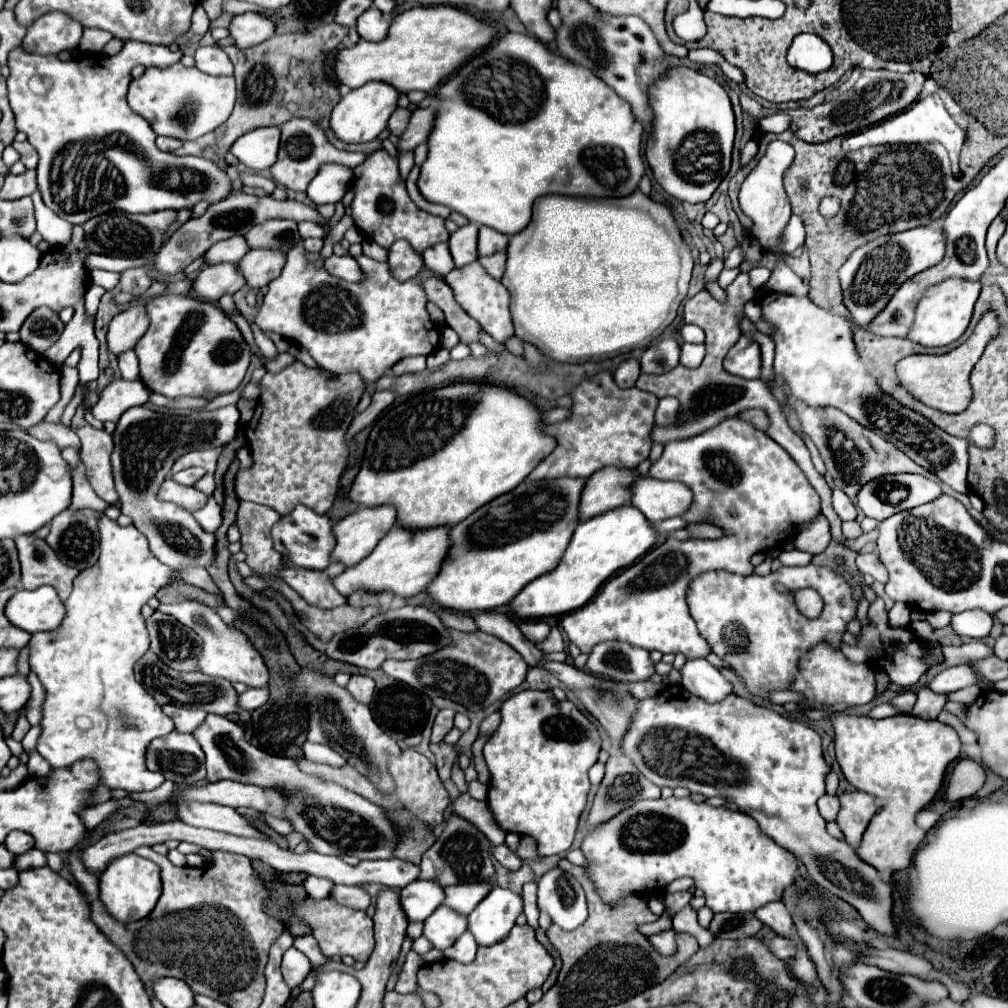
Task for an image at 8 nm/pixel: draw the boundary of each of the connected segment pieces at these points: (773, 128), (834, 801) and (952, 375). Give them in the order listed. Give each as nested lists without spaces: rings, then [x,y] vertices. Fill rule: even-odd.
[[[774,113],[760,119],[760,129],[764,133],[782,133],[790,127],[790,115],[786,113]]]
[[[822,795],[818,799],[818,809],[826,821],[834,821],[840,811],[840,799],[836,795]]]
[[[986,311],[982,319],[978,321],[974,333],[968,337],[966,343],[952,349],[944,355],[908,355],[898,365],[898,379],[904,389],[908,389],[916,399],[920,399],[924,405],[934,407],[938,411],[946,413],[962,413],[962,409],[970,403],[972,391],[970,391],[970,371],[976,365],[978,357],[984,353],[986,345],[1000,335],[1000,319],[996,311]]]

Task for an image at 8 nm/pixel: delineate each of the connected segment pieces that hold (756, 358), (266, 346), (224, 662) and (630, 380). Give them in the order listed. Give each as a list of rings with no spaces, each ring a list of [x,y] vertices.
[[[746,333],[740,335],[736,345],[728,351],[724,359],[724,369],[744,379],[760,377],[760,347],[752,339],[752,335],[746,335]]]
[[[250,321],[250,329],[252,329],[252,333],[254,333],[254,341],[256,341],[258,349],[260,349],[266,357],[276,357],[278,351],[276,351],[276,347],[274,347],[274,343],[260,331],[260,327],[258,327],[254,321]]]
[[[184,599],[184,601],[174,603],[174,605],[160,605],[158,611],[176,617],[182,625],[188,625],[194,633],[198,633],[202,637],[202,653],[200,653],[198,665],[196,665],[200,673],[206,673],[212,677],[222,677],[228,681],[242,681],[248,687],[268,685],[270,675],[268,675],[268,669],[264,665],[262,655],[254,649],[254,645],[248,641],[244,631],[226,625],[212,607],[208,607],[200,601]]]
[[[628,359],[616,369],[614,381],[620,389],[628,389],[628,387],[634,387],[638,375],[640,375],[640,363],[636,359]]]

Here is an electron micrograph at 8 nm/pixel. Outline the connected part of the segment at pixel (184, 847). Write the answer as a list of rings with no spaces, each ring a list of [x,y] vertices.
[[[180,843],[180,845],[178,845],[178,851],[180,851],[180,853],[184,853],[184,855],[191,853],[205,855],[209,864],[213,861],[211,852],[207,849],[202,849],[202,847],[198,847],[198,845],[190,845],[190,843]]]

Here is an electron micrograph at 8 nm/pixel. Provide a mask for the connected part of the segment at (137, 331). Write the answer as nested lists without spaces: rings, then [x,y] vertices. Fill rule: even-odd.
[[[130,305],[130,309],[118,313],[108,329],[108,349],[112,353],[122,353],[134,349],[136,341],[146,333],[150,321],[146,315],[146,305]]]

